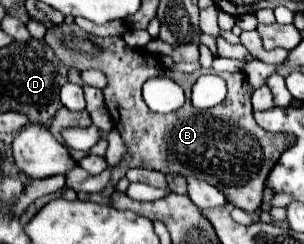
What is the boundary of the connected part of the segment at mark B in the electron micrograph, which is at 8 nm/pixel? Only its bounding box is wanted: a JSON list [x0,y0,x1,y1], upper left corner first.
[44,25,288,213]

